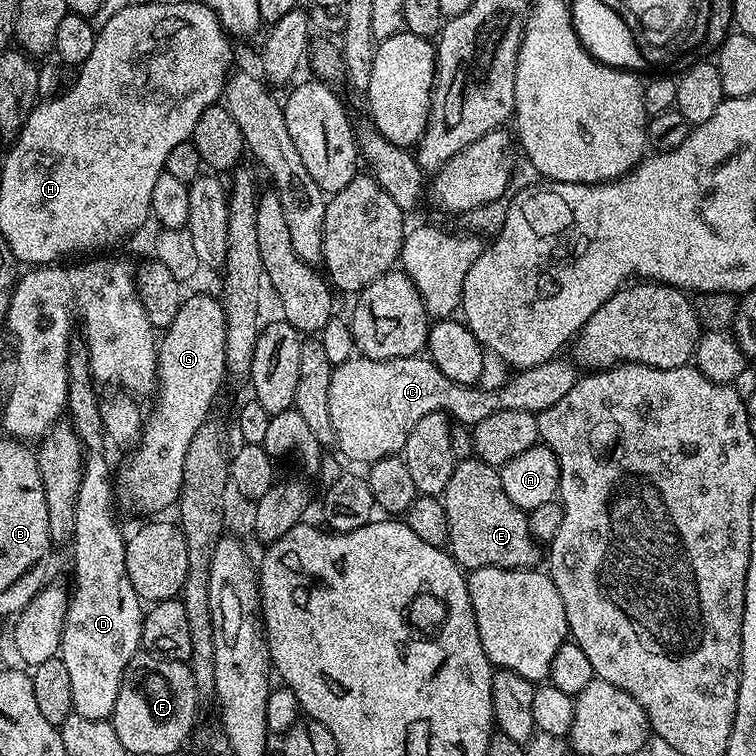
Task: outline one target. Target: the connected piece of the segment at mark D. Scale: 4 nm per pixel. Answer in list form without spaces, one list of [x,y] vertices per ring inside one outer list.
[[[80,338],[68,345],[66,412],[69,417],[72,415],[70,423],[84,447],[84,473],[78,486],[76,525],[70,545],[72,584],[58,655],[66,662],[66,670],[70,670],[73,713],[82,718],[106,720],[111,717],[114,702],[118,702],[124,667],[141,651],[145,609],[126,574],[126,532],[120,529],[116,508],[112,505],[114,476],[108,473],[108,456],[104,453],[106,437],[99,414],[99,395],[92,379],[88,345]]]

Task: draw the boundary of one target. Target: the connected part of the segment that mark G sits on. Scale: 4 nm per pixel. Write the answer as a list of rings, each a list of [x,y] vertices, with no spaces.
[[[192,296],[181,299],[180,309],[178,314],[174,314],[174,322],[170,327],[163,329],[162,335],[158,340],[158,351],[156,353],[156,382],[157,389],[154,393],[156,405],[152,408],[152,417],[148,416],[143,421],[143,432],[141,434],[140,442],[137,447],[134,447],[127,453],[128,461],[124,464],[124,469],[121,470],[120,476],[118,472],[118,488],[124,491],[124,496],[128,499],[128,504],[132,508],[137,508],[140,512],[152,512],[148,514],[160,514],[163,508],[168,508],[177,503],[180,499],[180,487],[182,486],[182,470],[186,466],[186,450],[190,450],[190,442],[194,442],[194,434],[207,422],[210,418],[208,412],[212,408],[212,403],[216,400],[216,395],[220,392],[220,387],[226,381],[226,314],[224,313],[224,305],[219,299],[216,300],[212,296]]]

